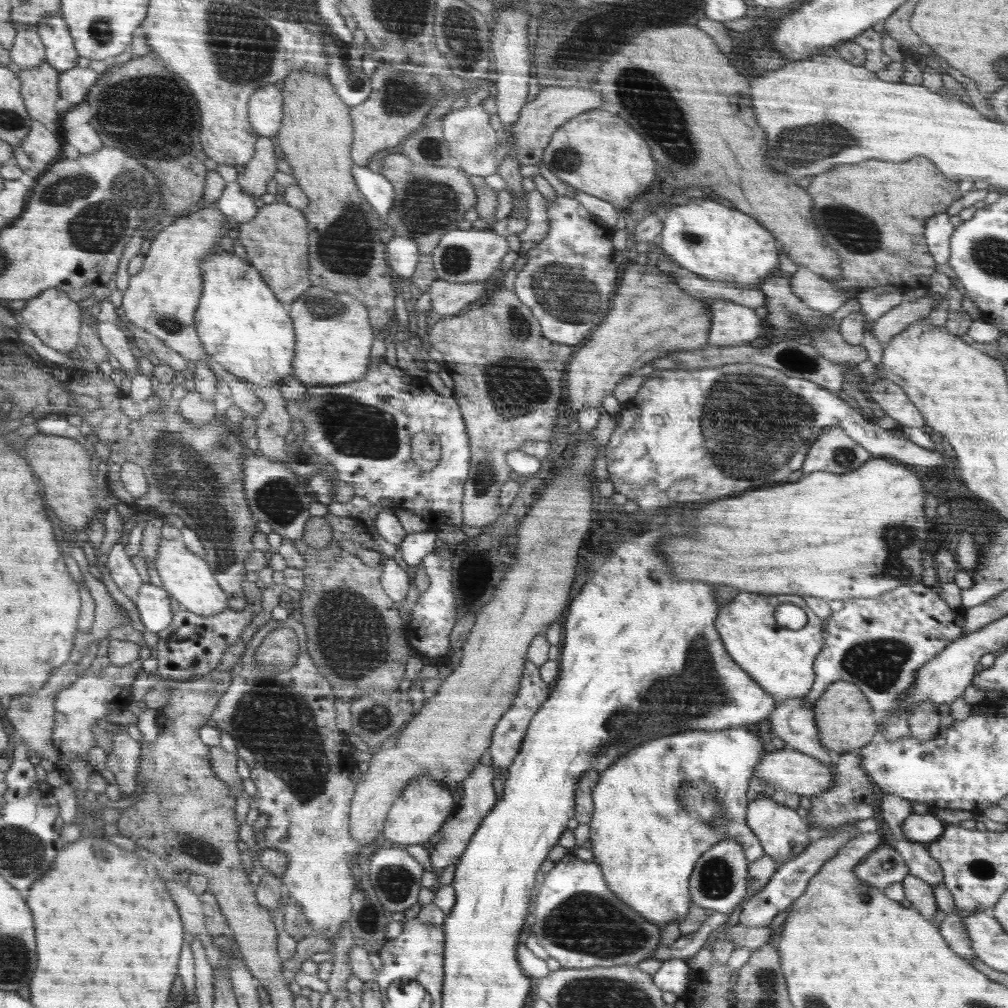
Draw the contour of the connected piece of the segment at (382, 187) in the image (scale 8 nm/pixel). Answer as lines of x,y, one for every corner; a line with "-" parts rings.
354,164
354,177
359,190
375,211
382,216
394,204
394,189
392,183
380,173
373,172
370,167

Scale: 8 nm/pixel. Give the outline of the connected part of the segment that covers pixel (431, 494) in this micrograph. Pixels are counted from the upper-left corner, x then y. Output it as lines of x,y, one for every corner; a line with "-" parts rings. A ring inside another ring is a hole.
376,361
368,365
366,376
359,381
343,385
308,385
307,393
304,401
286,401
288,416
304,426
301,438
307,448
314,449
322,460
332,464
339,478
350,483
356,495
366,498
371,504
376,504
382,498
394,499
395,506
404,506
406,510
420,516
428,523
429,530
435,533
445,524
462,526
463,493
469,478
472,452
470,435
466,432
467,424
456,404
458,400
436,394
430,388
426,377
410,376
399,367
-
420,431
432,431
438,435
442,462
434,467
432,472
426,472
422,480
416,480
416,466
411,457
411,440
414,434

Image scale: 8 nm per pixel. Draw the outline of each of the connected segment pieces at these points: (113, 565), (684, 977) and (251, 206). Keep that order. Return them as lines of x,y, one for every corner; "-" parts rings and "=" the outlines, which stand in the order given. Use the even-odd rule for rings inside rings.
118,544
109,553
107,562
114,582
126,596
135,601
145,582
134,563
133,556
126,553
124,545
=
682,959
662,961
662,966
654,973
654,984
666,992
683,995
690,986
692,974
689,965
=
238,178
228,184
219,205
232,218
236,226
254,218
258,212
252,195
245,192
244,187
238,182

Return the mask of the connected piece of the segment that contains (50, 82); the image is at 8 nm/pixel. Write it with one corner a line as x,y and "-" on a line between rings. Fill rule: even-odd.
45,61
38,68
21,71
19,75
23,79
24,101
33,118
50,128
59,126
62,112
58,110
58,100
63,98
60,70

